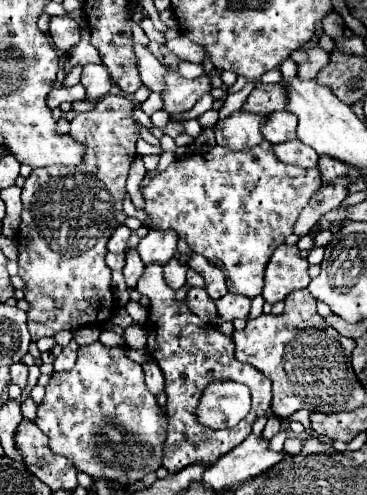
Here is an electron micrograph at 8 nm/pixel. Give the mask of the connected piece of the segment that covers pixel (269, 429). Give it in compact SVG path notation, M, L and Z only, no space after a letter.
M268 414L268 422L266 422L266 428L264 428L262 436L266 440L272 440L278 432L280 432L280 418L276 418L274 414Z

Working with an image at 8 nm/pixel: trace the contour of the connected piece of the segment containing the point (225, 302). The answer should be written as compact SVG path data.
M228 292L228 294L222 296L220 300L216 300L218 314L220 314L224 320L248 318L248 314L250 314L250 304L252 304L252 300L248 300L248 296L240 296L240 294L232 294L232 292Z

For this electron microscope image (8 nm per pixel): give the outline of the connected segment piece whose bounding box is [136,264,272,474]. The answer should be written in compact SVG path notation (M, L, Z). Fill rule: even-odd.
M158 264L148 266L144 270L144 276L138 280L136 290L150 298L150 314L148 314L148 322L146 322L148 350L150 350L152 358L158 362L158 366L162 368L164 378L166 378L168 434L164 440L162 466L170 474L174 474L194 462L206 462L207 466L211 466L217 459L238 446L240 442L244 442L246 436L252 432L252 424L256 422L256 418L264 416L268 412L270 400L272 400L272 384L262 372L258 372L250 364L238 362L234 358L234 340L230 336L222 334L216 326L204 324L196 314L190 312L186 300L174 298L176 290L166 286L162 266L158 266ZM220 380L232 380L232 382L246 384L252 392L252 410L234 428L212 430L212 428L204 428L198 422L196 408L198 408L204 388L208 384L220 382Z

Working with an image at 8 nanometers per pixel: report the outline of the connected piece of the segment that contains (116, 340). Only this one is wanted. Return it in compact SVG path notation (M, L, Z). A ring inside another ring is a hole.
M103 330L101 332L99 341L102 342L105 346L123 346L125 345L125 340L123 336L115 333L111 330Z

